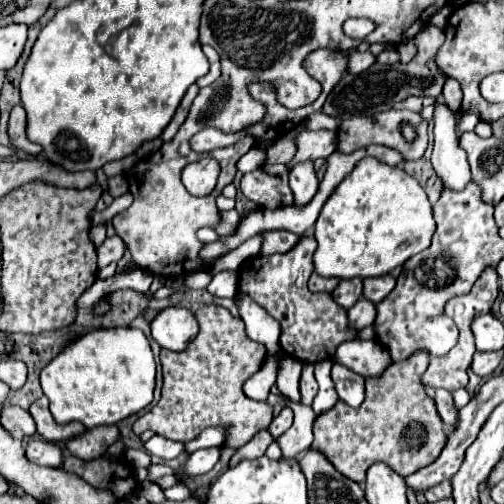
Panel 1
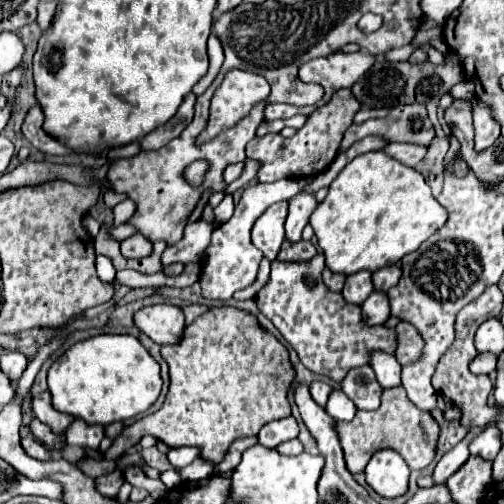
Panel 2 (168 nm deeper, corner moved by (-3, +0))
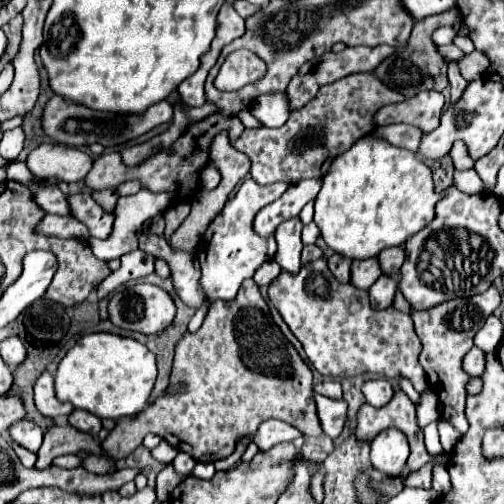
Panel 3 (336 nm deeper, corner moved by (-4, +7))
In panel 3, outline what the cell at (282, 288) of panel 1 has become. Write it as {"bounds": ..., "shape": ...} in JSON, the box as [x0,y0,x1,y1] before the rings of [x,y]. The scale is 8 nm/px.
{"bounds":[269,259,429,393],"shape":[[[325,259],[305,265],[295,277],[281,273],[269,287],[269,299],[279,309],[291,333],[303,343],[309,361],[321,375],[355,377],[373,373],[387,379],[405,377],[419,393],[429,387],[419,363],[421,341],[413,331],[411,317],[393,305],[381,311],[371,309],[368,291],[350,283],[341,285],[327,269]]]}

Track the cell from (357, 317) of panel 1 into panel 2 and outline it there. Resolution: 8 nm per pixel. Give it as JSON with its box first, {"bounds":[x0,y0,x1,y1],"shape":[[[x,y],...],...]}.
{"bounds":[360,292,390,326],"shape":[[[372,292],[360,308],[362,308],[362,316],[364,316],[366,324],[370,324],[370,326],[384,324],[390,316],[390,304],[388,304],[384,292]]]}

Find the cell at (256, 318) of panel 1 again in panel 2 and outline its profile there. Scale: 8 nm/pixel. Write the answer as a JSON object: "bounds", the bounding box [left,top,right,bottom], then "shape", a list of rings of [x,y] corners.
{"bounds":[200,177,315,298],"shape":[[[305,177],[296,180],[296,178],[286,178],[286,180],[278,180],[272,184],[254,184],[248,186],[240,198],[240,202],[234,208],[234,216],[220,224],[220,228],[214,230],[212,234],[212,242],[206,250],[206,262],[204,262],[204,272],[200,276],[200,286],[202,286],[202,294],[206,298],[220,298],[220,280],[222,280],[222,292],[226,290],[244,290],[248,286],[254,284],[256,276],[258,276],[258,264],[262,260],[262,252],[252,244],[250,240],[250,232],[254,222],[266,212],[268,206],[288,200],[290,196],[298,194],[302,188],[313,181],[315,177]]]}

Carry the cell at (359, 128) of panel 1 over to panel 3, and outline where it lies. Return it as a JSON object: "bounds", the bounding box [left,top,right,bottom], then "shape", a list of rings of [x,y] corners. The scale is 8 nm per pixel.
{"bounds":[375,91,445,133],"shape":[[[437,91],[417,93],[411,99],[405,99],[403,103],[381,107],[375,113],[377,125],[391,125],[391,123],[407,123],[419,127],[423,133],[429,133],[437,129],[441,109],[445,105],[445,97]]]}

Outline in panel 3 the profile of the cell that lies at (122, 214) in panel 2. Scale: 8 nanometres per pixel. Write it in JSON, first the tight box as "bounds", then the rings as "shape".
{"bounds":[89,189,175,261],"shape":[[[141,189],[139,193],[129,195],[129,197],[119,197],[117,207],[115,207],[115,229],[113,229],[113,235],[107,241],[89,239],[89,247],[91,247],[93,255],[97,259],[101,259],[101,261],[111,261],[111,259],[119,259],[123,253],[129,253],[129,251],[137,249],[137,239],[139,239],[139,235],[143,231],[143,223],[149,217],[155,217],[155,215],[163,213],[173,201],[175,201],[173,193],[167,193],[167,191],[151,193],[147,189]]]}

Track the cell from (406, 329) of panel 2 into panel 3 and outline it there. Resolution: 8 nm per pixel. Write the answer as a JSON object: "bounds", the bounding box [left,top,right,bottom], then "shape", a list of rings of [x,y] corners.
{"bounds":[411,285,501,435],"shape":[[[491,285],[485,293],[467,297],[467,299],[451,299],[445,303],[439,303],[435,307],[417,311],[411,309],[411,319],[415,323],[415,333],[423,341],[423,353],[421,353],[421,365],[427,373],[427,381],[431,391],[437,393],[441,401],[441,415],[463,435],[467,433],[467,417],[465,417],[465,397],[467,391],[463,385],[471,379],[461,371],[461,361],[465,353],[473,347],[473,337],[477,329],[483,327],[483,321],[499,307],[501,295],[499,291]]]}

